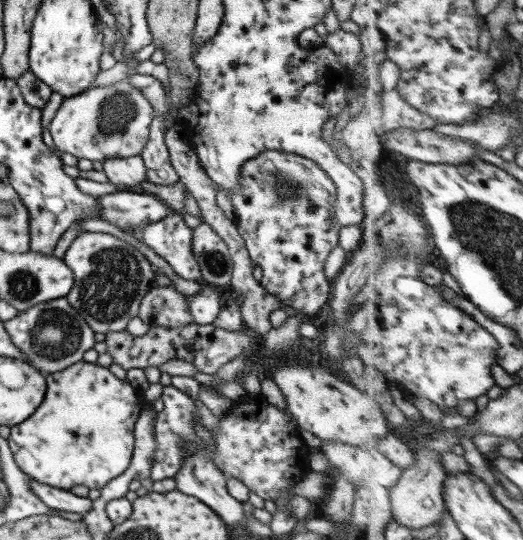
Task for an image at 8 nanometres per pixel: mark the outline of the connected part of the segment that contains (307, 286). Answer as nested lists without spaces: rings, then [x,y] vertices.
[[[264,150],[256,158],[247,160],[240,170],[238,192],[231,196],[231,205],[235,212],[235,220],[233,221],[236,223],[239,234],[243,237],[250,260],[263,271],[263,279],[260,281],[260,285],[268,292],[269,296],[277,297],[281,305],[292,306],[297,312],[303,312],[308,315],[316,314],[331,296],[331,282],[324,276],[324,267],[329,253],[338,245],[339,233],[342,227],[341,223],[335,219],[336,199],[337,189],[333,180],[313,160],[303,158],[299,154],[288,154],[280,150]]]

